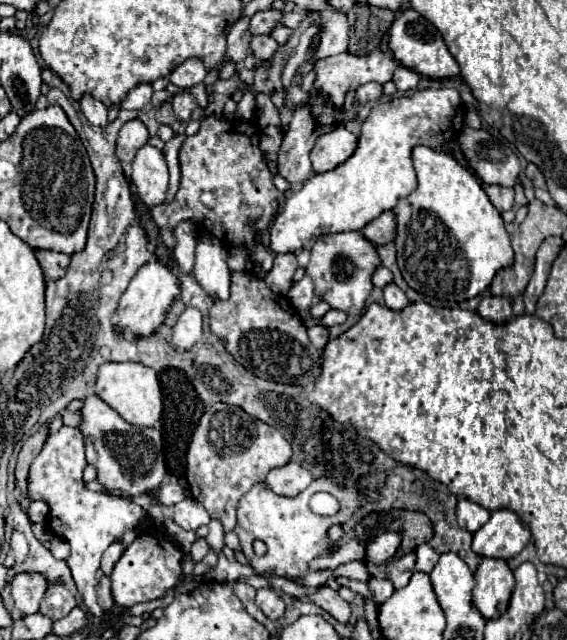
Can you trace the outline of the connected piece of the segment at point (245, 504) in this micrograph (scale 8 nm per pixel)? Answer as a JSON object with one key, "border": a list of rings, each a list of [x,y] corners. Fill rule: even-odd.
{"border":[[[314,479],[302,493],[298,493],[296,497],[282,497],[276,495],[274,491],[268,489],[266,483],[256,483],[240,501],[238,501],[238,523],[234,527],[234,533],[238,535],[240,543],[242,543],[242,553],[248,559],[248,565],[252,569],[256,569],[258,575],[276,575],[276,577],[306,577],[310,573],[310,561],[322,555],[330,555],[338,549],[338,545],[334,545],[328,539],[328,529],[332,525],[342,525],[346,521],[350,521],[350,517],[354,515],[354,511],[368,503],[368,501],[376,501],[380,497],[378,489],[366,487],[366,489],[356,489],[356,487],[346,487],[346,485],[338,485],[332,479]],[[318,491],[326,491],[332,497],[338,499],[340,503],[340,511],[332,517],[324,517],[324,515],[316,515],[310,509],[310,497]],[[254,539],[262,539],[268,547],[264,557],[256,557],[252,551],[252,541]]]}

